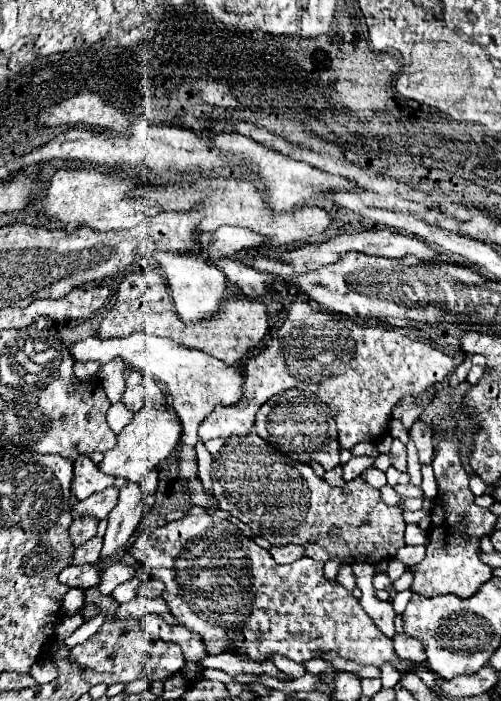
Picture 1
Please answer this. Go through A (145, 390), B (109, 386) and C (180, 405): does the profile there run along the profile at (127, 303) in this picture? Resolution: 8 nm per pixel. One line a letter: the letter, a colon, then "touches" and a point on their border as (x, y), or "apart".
A: apart
B: apart
C: touches (187, 346)

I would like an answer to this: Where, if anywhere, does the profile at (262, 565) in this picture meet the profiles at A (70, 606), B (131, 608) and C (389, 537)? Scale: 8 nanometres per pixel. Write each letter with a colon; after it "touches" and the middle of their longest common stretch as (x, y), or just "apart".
A: apart
B: touches (170, 610)
C: touches (313, 559)

